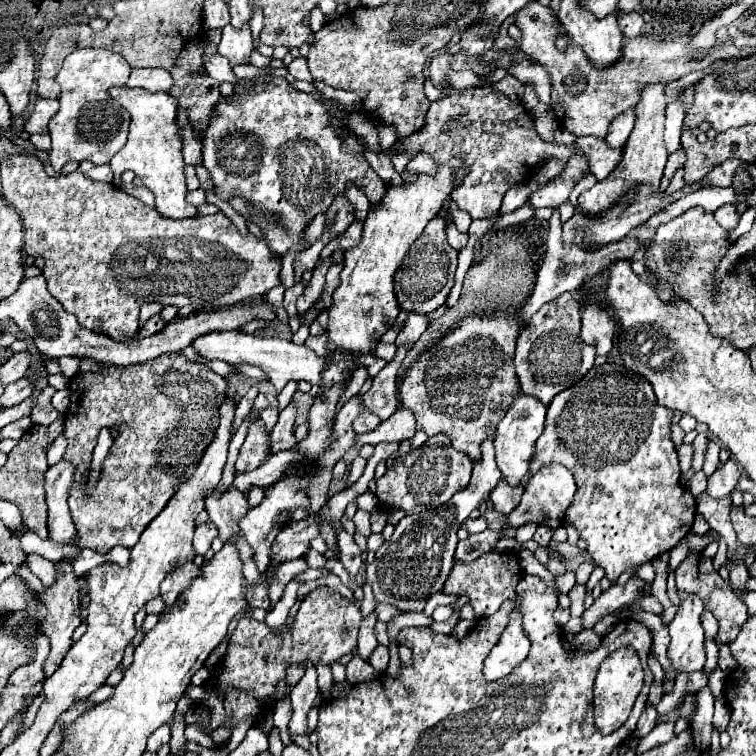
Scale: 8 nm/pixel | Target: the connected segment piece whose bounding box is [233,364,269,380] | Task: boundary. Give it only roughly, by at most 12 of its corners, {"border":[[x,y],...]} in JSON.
{"border":[[238,364],[233,367],[240,373],[258,380],[269,380],[256,366]]}

